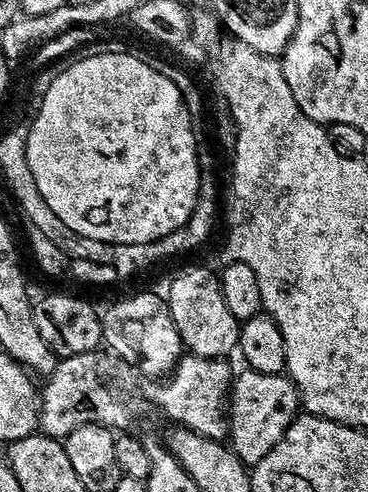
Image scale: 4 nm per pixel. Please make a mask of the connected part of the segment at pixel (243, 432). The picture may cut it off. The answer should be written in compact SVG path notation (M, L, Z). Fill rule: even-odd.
M246 367L243 373L233 378L228 394L228 444L235 455L248 467L260 463L276 443L288 431L300 413L298 389L286 373L264 375Z

